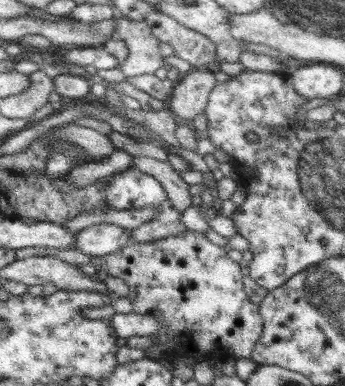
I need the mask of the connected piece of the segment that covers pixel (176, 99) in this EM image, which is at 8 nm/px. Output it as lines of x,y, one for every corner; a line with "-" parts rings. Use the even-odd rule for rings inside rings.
203,68
182,74
175,81
169,98
169,108
179,122
192,124
200,112
205,110
210,91
217,81
213,69

